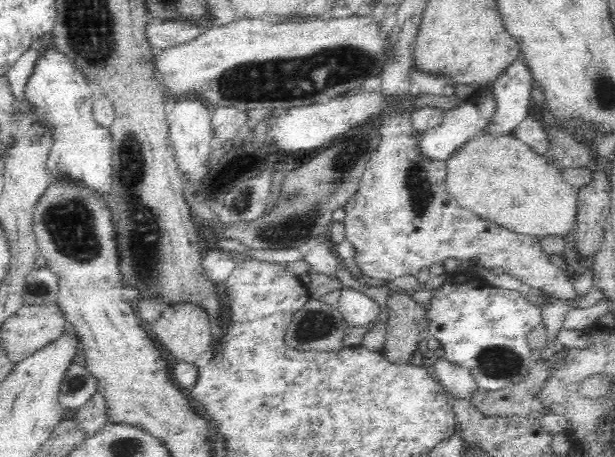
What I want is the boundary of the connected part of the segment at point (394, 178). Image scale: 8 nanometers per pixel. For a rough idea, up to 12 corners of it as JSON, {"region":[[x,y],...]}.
{"region":[[409,114],[381,120],[345,238],[363,276],[451,257],[580,299],[539,238],[485,221],[419,155]]}

